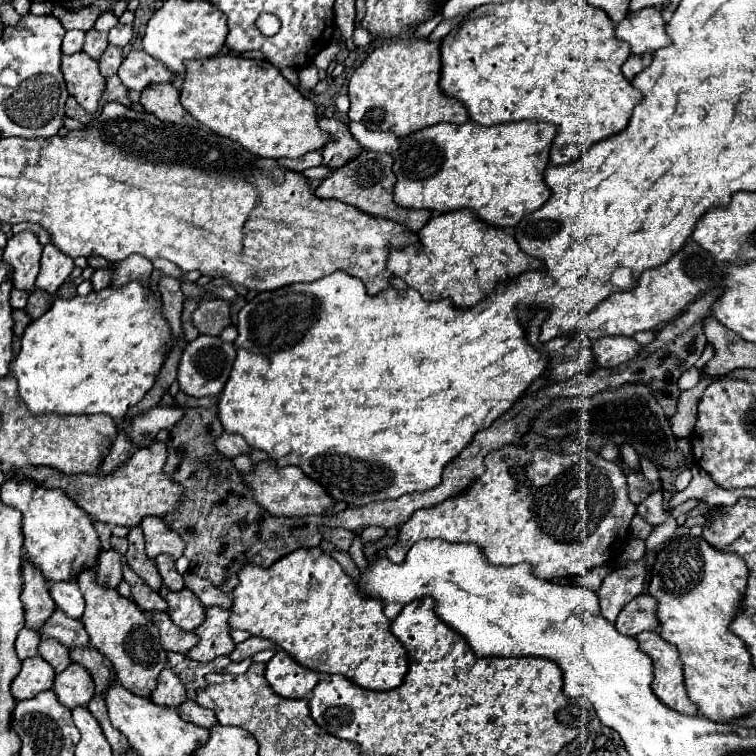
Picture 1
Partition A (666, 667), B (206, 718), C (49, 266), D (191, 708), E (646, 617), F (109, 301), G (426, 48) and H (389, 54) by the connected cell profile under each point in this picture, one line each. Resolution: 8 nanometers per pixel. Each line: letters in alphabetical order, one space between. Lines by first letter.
A
B D
C
E
F
G H

